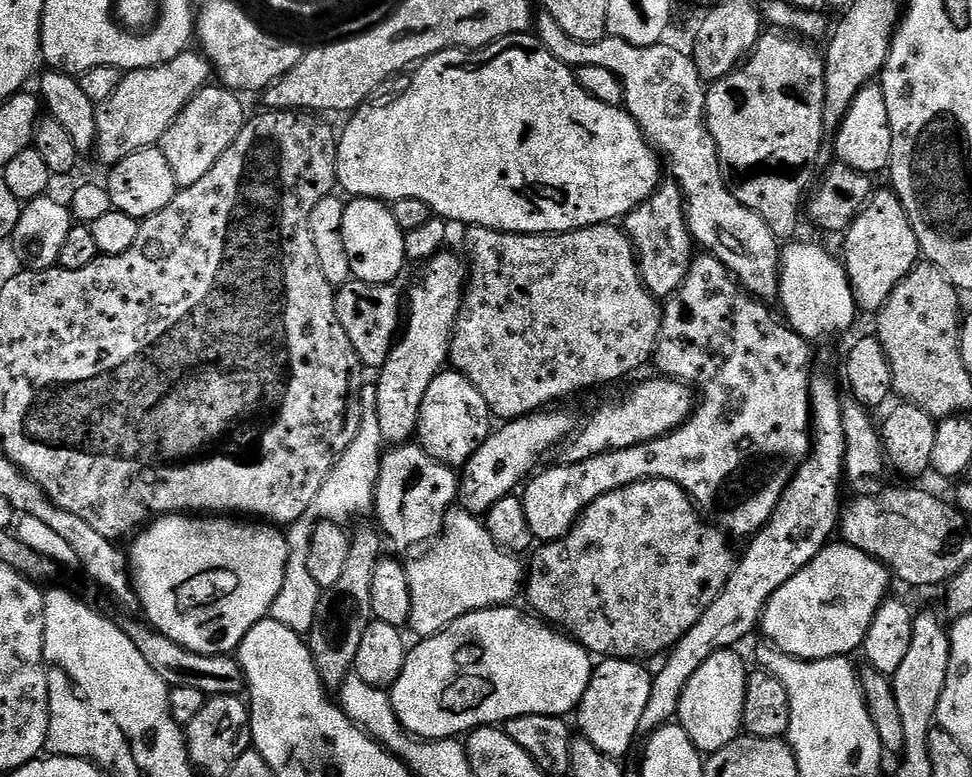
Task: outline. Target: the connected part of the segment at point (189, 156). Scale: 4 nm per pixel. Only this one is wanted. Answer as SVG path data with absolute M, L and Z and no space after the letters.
M205 86L190 103L178 114L178 118L166 130L158 147L166 154L166 162L170 162L170 170L174 170L174 178L180 188L194 186L206 174L210 174L210 166L226 154L226 150L238 138L246 123L244 104L239 95L232 89L223 86Z

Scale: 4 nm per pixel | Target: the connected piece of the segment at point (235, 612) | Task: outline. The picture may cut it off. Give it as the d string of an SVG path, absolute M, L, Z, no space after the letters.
M200 514L161 516L153 519L131 541L132 549L127 549L132 584L142 612L148 615L147 623L194 654L227 656L235 653L242 638L271 613L274 598L278 598L278 590L282 590L288 565L287 535L268 522L243 524L240 520L243 519L225 518L220 514L207 518Z

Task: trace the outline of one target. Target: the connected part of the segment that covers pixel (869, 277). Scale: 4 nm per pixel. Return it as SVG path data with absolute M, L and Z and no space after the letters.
M884 186L881 192L880 189L873 191L868 203L856 215L856 221L849 226L843 240L842 263L848 273L856 307L861 313L879 313L898 282L902 282L902 278L910 274L910 270L916 267L922 256L918 238L910 226L910 218L891 187Z

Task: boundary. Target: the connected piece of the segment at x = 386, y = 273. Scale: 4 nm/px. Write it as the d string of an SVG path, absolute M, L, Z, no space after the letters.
M349 199L342 214L342 242L346 246L346 258L350 258L353 277L362 282L392 284L406 265L404 231L394 222L392 209L385 201Z

